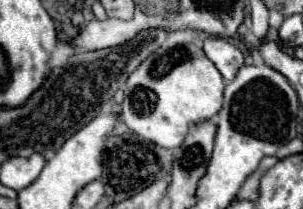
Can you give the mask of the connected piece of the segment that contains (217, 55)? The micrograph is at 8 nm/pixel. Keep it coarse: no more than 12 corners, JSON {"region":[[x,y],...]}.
{"region":[[205,37],[203,51],[225,81],[243,67],[243,53],[223,37]]}

